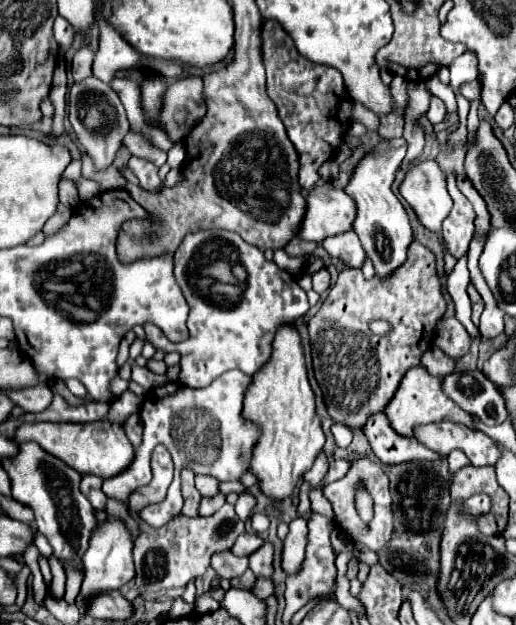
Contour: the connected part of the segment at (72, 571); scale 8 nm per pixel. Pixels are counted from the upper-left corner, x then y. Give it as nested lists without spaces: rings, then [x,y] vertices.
[[[65,562],[65,574],[67,574],[67,588],[65,588],[65,600],[67,602],[75,602],[79,590],[81,590],[81,582],[83,582],[83,572],[77,566],[71,566],[69,562]]]

